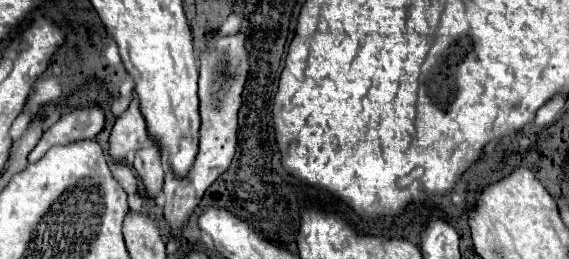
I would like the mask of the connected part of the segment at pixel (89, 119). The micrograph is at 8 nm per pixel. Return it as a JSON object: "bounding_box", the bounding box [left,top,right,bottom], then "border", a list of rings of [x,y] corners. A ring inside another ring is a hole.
{"bounding_box":[28,104,104,162],"border":[[[92,104],[86,110],[74,110],[64,114],[50,130],[44,132],[36,148],[30,152],[28,162],[40,160],[52,146],[66,146],[78,140],[92,140],[104,126],[104,112]]]}

